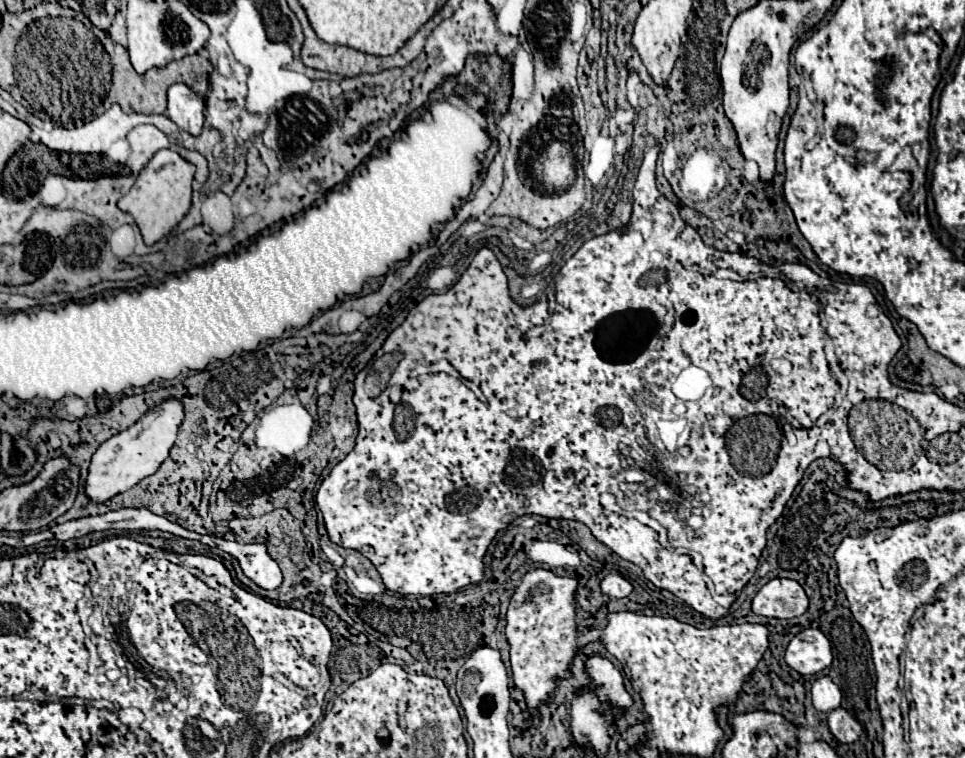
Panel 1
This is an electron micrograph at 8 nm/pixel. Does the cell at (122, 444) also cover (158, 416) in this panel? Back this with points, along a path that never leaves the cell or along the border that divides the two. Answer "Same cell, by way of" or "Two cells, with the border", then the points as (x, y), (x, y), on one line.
Same cell, by way of (135, 445)

